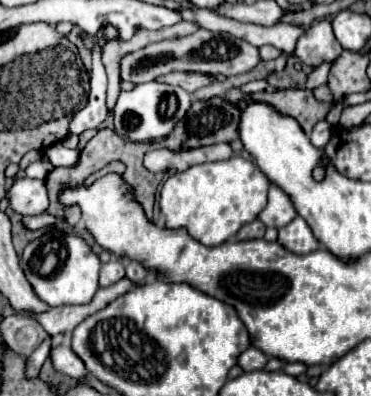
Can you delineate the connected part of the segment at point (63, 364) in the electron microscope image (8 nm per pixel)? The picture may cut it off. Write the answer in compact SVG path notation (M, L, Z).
M65 341L63 345L59 345L57 349L51 351L51 357L53 357L53 365L59 373L63 375L69 375L73 379L83 379L83 375L91 375L87 371L87 367L83 367L83 361L79 359L79 355L75 355L71 351L71 345L69 341Z

